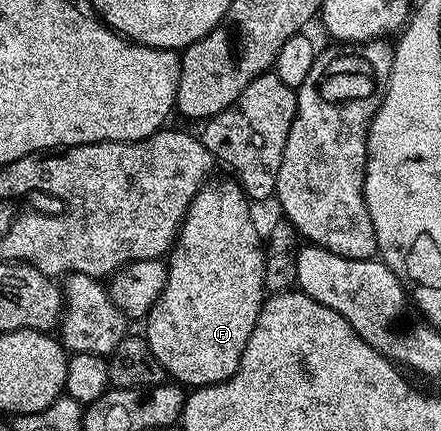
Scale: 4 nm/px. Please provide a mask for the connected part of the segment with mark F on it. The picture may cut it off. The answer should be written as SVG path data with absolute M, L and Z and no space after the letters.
M228 179L215 181L212 185L211 182L204 184L187 208L187 215L179 226L175 243L166 258L167 282L164 283L157 303L151 306L151 312L145 318L145 340L153 355L163 365L168 378L184 387L216 385L228 381L239 370L245 343L249 343L249 335L253 335L253 327L265 300L265 245L251 218L251 208L252 202L238 181Z

